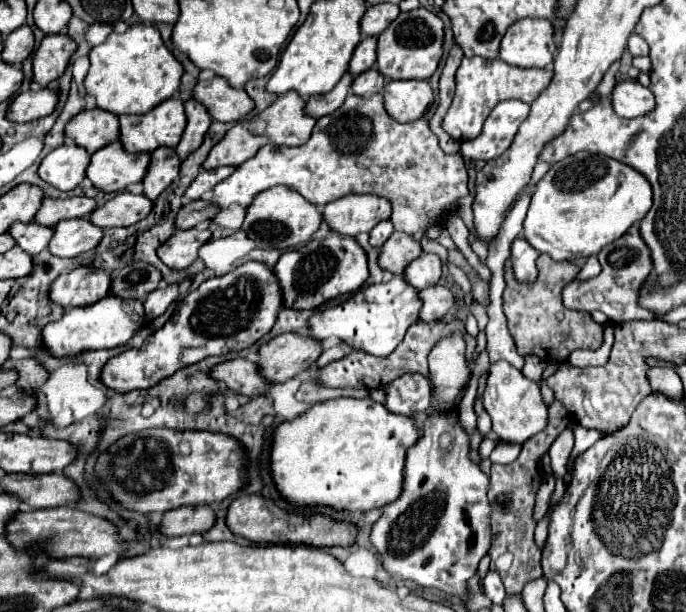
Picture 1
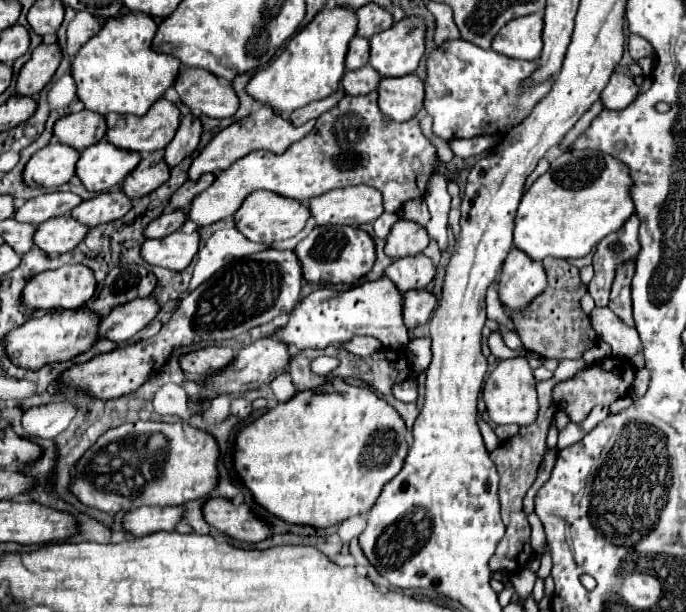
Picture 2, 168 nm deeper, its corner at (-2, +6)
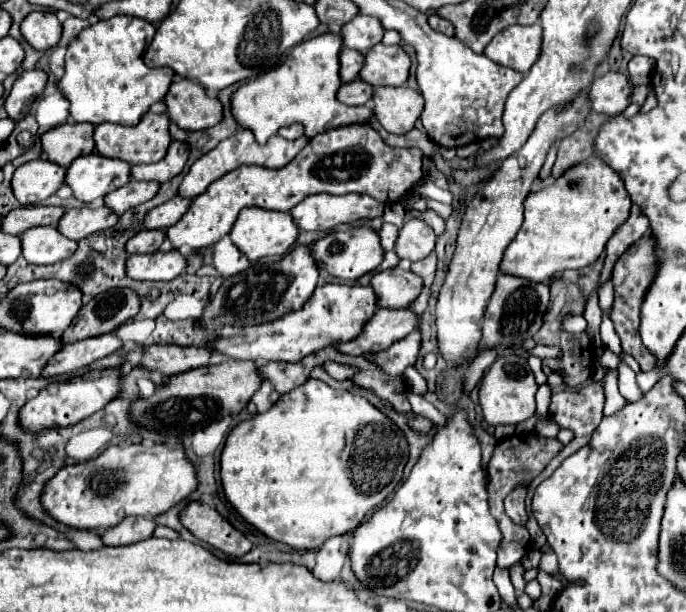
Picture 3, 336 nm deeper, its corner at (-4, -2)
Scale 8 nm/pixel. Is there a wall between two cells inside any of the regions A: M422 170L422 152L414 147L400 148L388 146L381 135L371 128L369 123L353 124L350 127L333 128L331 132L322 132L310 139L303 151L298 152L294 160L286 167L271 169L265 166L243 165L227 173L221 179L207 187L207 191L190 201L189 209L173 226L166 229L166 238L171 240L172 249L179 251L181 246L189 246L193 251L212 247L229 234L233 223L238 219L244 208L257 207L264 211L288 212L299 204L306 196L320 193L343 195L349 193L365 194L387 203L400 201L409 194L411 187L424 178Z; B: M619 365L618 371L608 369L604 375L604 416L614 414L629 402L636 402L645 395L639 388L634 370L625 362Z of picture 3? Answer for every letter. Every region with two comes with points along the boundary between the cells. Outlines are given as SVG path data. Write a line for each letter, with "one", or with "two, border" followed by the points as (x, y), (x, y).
A: one
B: two, border (618, 371), (616, 387), (627, 403)

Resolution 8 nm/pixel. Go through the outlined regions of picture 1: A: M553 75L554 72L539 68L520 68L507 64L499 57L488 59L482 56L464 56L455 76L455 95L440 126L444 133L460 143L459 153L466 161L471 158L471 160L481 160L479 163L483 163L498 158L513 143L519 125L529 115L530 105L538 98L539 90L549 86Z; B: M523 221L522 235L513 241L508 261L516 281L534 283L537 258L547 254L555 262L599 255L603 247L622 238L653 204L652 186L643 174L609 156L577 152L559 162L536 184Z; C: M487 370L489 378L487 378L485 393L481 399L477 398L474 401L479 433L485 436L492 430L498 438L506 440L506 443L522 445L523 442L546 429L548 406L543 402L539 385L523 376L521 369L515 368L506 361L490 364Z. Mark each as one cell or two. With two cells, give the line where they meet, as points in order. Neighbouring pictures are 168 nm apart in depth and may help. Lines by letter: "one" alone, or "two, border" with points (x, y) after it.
A: two, border (529, 105), (516, 98), (502, 100), (485, 119), (479, 133), (474, 138), (460, 143)
B: two, border (522, 235), (530, 245), (540, 254)
C: two, border (481, 398), (482, 407), (490, 418), (492, 429)

